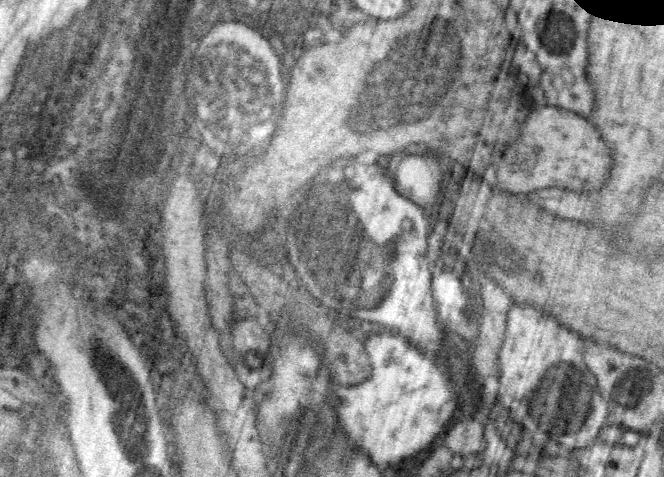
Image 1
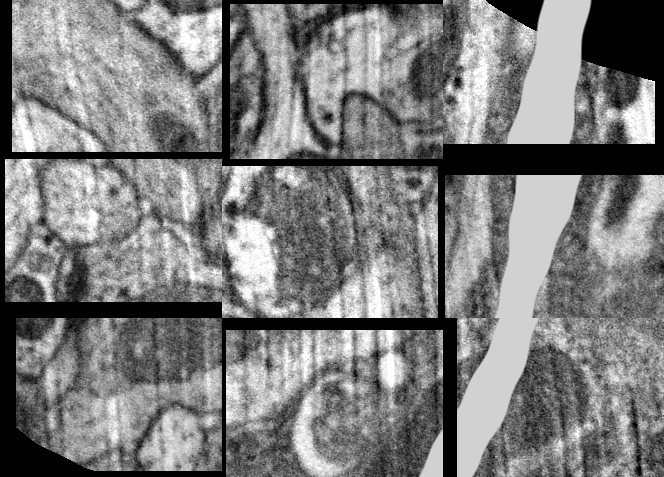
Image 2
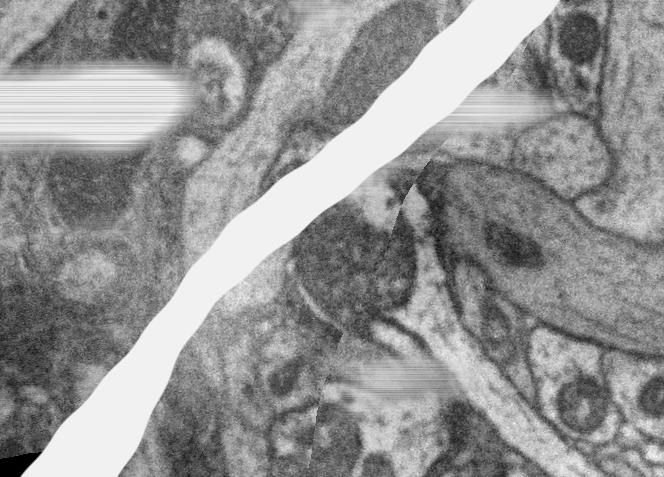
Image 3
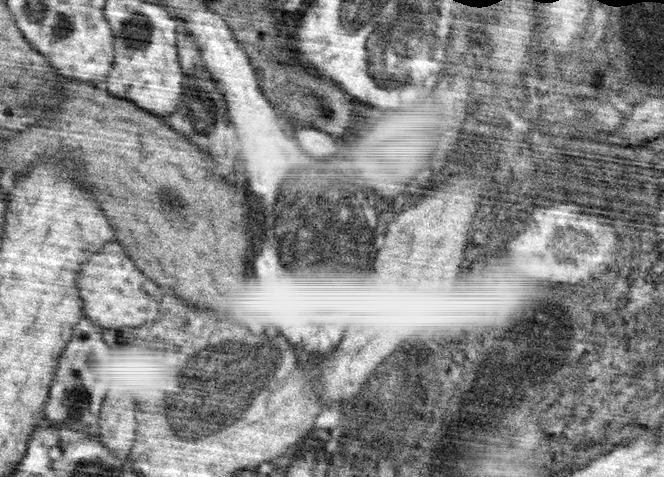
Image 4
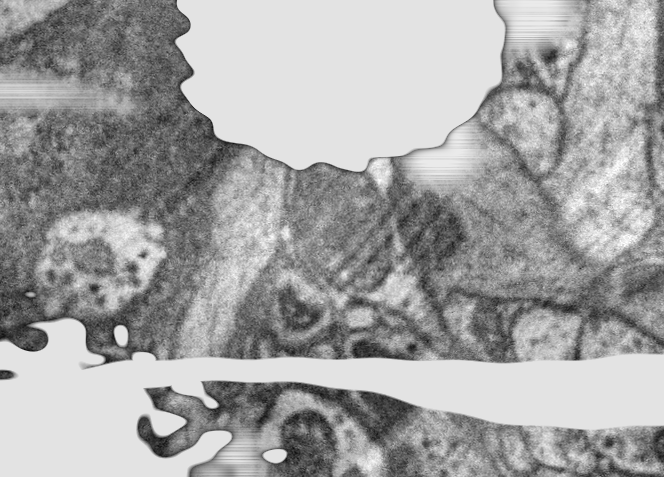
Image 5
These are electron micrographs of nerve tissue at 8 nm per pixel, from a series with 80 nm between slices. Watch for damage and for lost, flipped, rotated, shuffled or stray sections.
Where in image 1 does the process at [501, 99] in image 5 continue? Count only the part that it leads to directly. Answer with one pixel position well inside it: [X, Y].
[558, 149]

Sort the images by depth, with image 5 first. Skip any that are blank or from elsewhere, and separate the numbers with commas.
5, 4, 3, 2, 1

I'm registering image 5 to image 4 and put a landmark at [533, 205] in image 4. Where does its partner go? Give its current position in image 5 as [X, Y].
[139, 290]

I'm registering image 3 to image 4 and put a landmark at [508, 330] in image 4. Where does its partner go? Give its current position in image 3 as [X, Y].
[120, 178]

